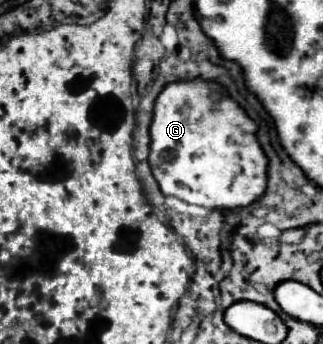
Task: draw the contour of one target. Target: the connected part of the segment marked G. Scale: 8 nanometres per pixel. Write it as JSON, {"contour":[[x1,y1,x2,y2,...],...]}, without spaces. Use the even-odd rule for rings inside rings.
{"contour":[[195,77,193,81,173,81,169,85,163,87,163,91,157,95,155,99,155,107,153,107,153,121,151,121,151,129,149,129,149,135,151,135,151,155,149,155,149,165,151,165,151,171,153,171,153,177,157,179,163,195,171,195,171,197,177,197,185,203,191,203,191,205,203,205,207,209,237,209,237,207,247,207,251,205,257,197,263,195,265,187,267,187,267,167,269,167,269,159,263,151,263,147,259,145,257,141,257,123,247,115,245,109,241,109,231,97,229,93,225,91,223,85,219,85,217,81,201,81,201,77]]}

